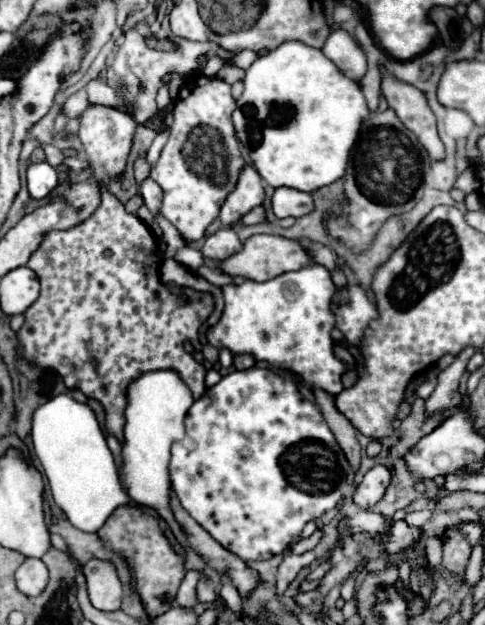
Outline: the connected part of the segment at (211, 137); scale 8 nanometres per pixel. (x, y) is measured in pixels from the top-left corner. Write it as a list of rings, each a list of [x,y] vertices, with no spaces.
[[[204,75],[186,79],[178,93],[176,121],[169,140],[158,163],[150,171],[150,179],[162,189],[160,213],[188,243],[204,237],[208,225],[218,217],[222,203],[236,187],[238,175],[246,165],[230,119],[232,109],[236,109],[236,101],[232,99],[226,81]]]

